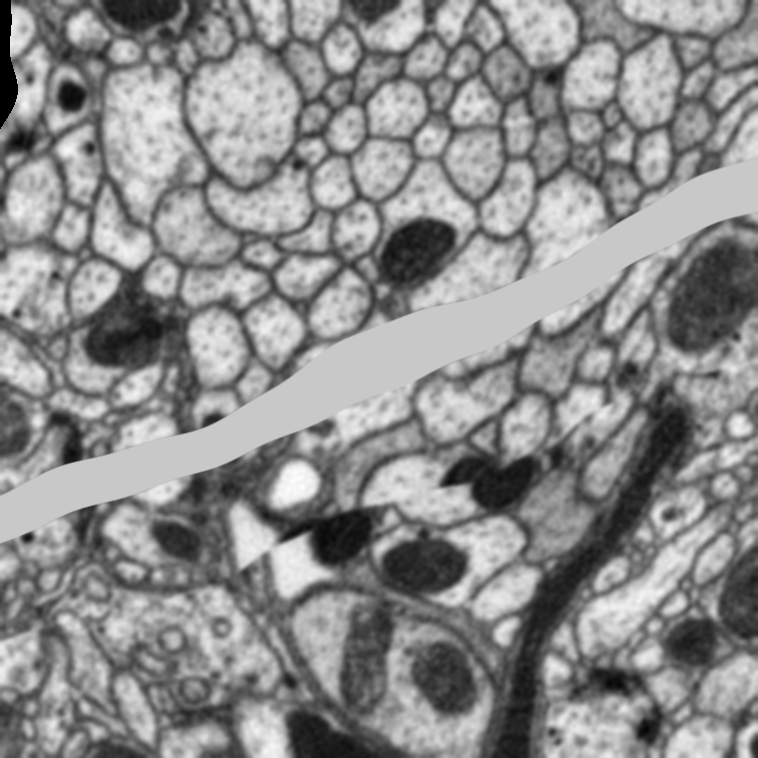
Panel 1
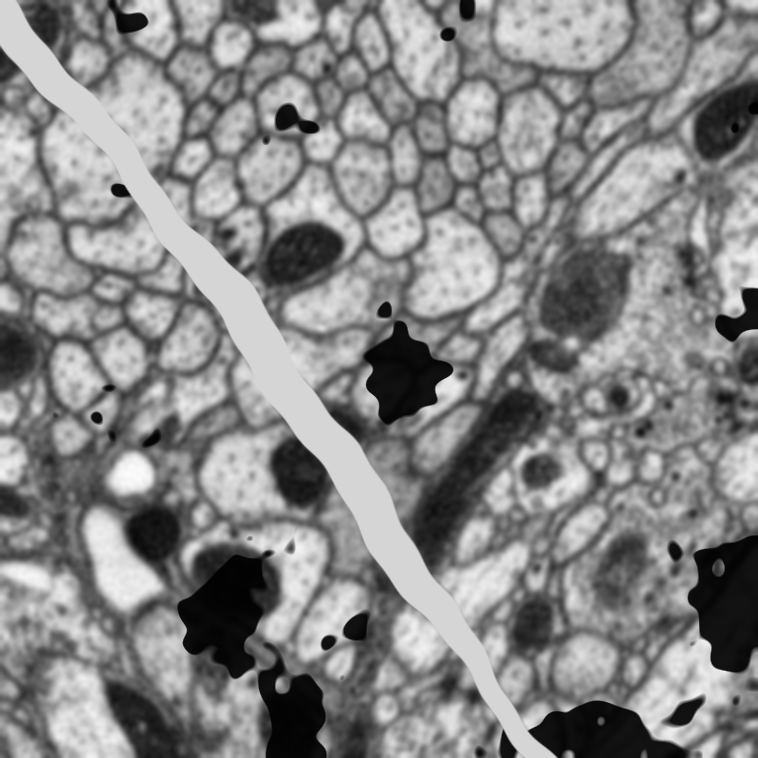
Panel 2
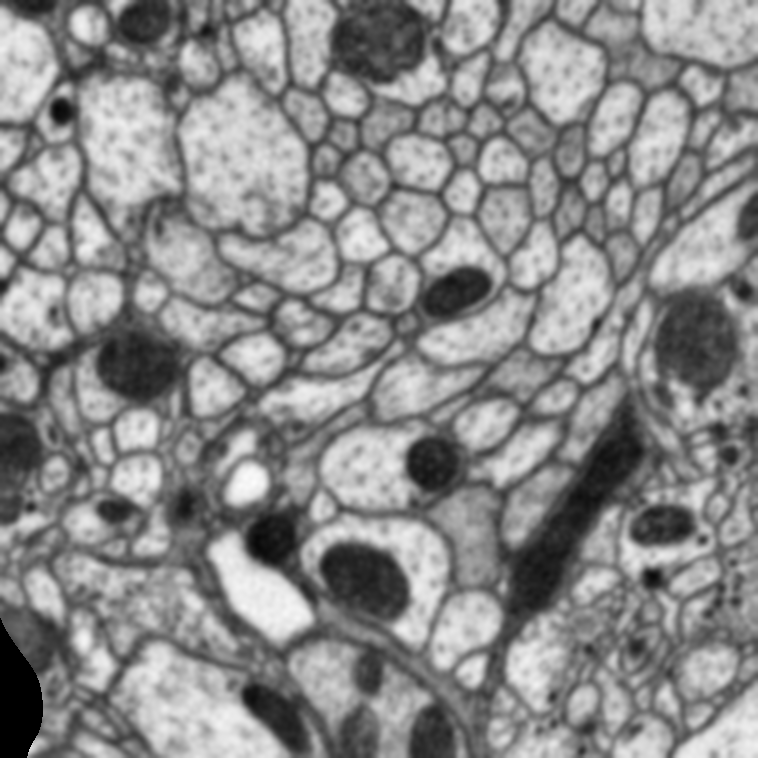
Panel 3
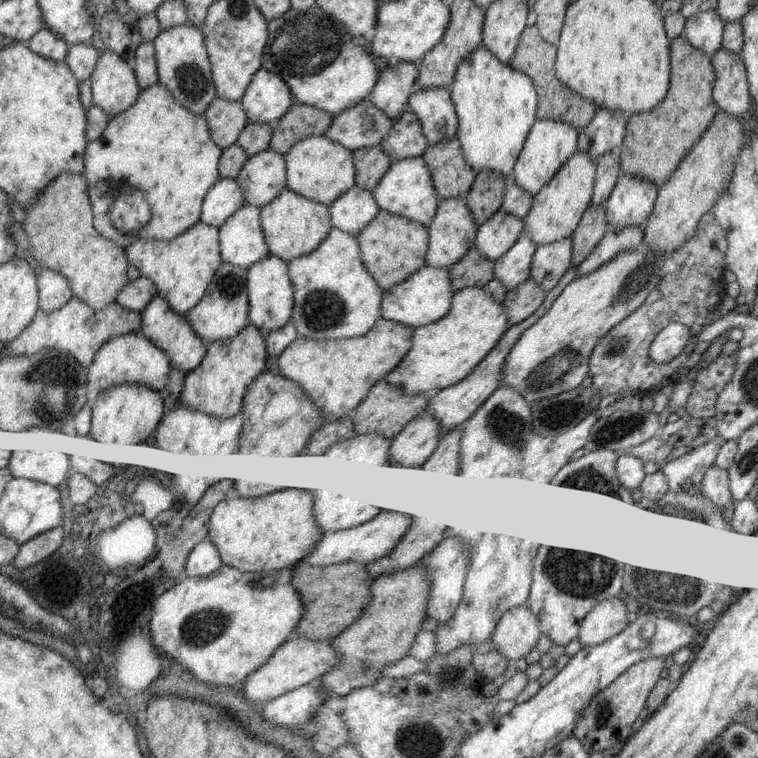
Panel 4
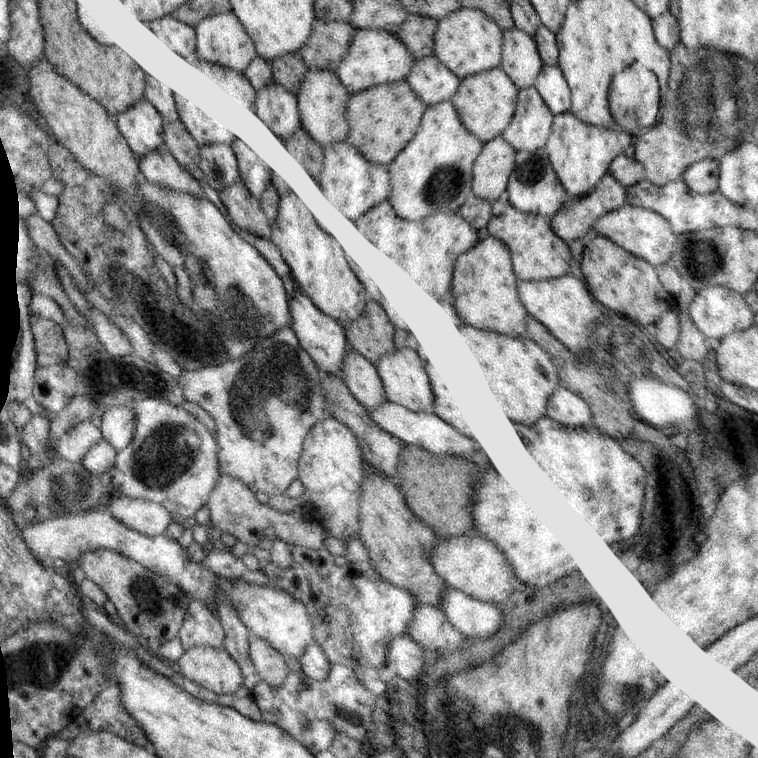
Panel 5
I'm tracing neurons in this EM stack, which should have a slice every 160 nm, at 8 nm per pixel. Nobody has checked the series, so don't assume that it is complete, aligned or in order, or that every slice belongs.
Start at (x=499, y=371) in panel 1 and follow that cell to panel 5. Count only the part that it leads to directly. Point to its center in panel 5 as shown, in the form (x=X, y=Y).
(x=483, y=288)

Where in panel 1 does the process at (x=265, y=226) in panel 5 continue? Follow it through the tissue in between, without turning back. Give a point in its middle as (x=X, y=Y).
(x=623, y=191)

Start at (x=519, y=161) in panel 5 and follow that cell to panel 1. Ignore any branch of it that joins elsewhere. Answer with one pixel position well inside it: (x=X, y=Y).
(x=313, y=239)

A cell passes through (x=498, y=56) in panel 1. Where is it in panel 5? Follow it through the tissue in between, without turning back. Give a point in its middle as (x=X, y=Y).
(x=328, y=39)

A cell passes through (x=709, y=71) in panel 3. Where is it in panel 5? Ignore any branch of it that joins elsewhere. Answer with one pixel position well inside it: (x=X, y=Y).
(x=172, y=37)

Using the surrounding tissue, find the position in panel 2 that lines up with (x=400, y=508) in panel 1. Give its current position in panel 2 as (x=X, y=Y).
(x=216, y=501)

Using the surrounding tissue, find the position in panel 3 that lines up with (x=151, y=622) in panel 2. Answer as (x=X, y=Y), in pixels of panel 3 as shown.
(x=301, y=630)

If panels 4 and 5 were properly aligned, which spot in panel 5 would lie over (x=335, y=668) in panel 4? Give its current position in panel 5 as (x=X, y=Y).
(x=411, y=555)

